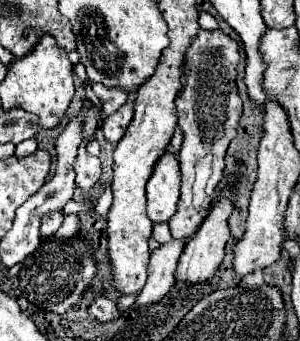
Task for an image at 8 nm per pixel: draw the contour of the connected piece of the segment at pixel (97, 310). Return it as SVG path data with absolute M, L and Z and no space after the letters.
M100 294L100 298L94 300L94 304L88 308L88 312L90 312L96 320L100 320L102 324L104 324L104 322L112 322L112 320L116 320L116 318L120 316L120 312L118 312L118 308L116 308L116 302L110 300L110 298L106 298L104 294Z

